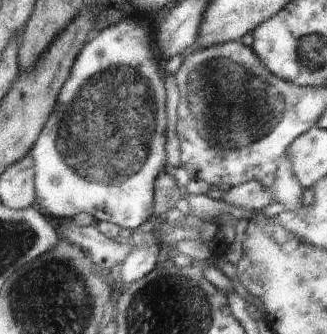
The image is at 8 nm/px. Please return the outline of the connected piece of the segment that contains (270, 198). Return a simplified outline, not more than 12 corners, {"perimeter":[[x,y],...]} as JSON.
{"perimeter":[[259,181],[226,187],[221,199],[259,212],[274,202],[274,191]]}

